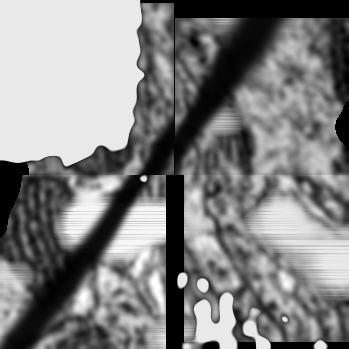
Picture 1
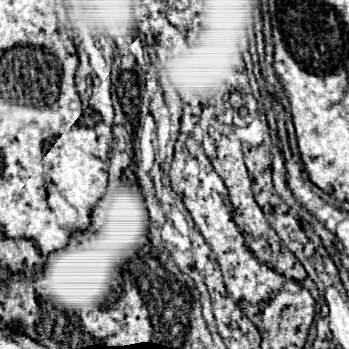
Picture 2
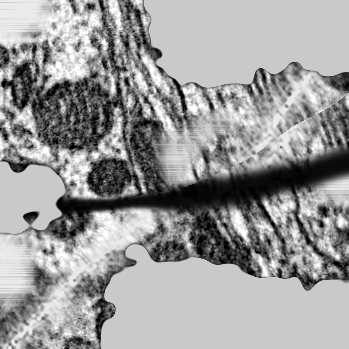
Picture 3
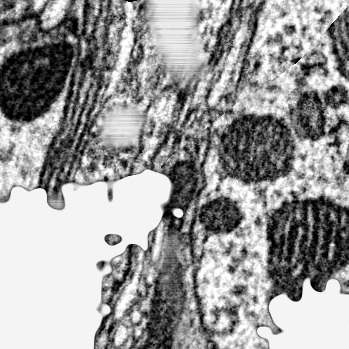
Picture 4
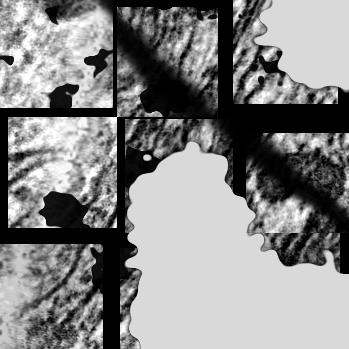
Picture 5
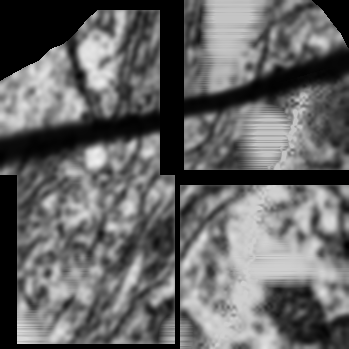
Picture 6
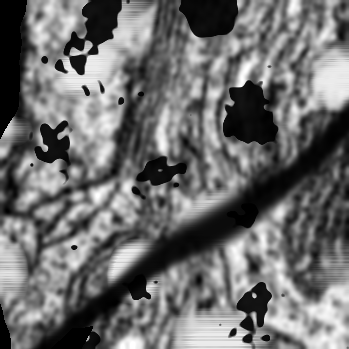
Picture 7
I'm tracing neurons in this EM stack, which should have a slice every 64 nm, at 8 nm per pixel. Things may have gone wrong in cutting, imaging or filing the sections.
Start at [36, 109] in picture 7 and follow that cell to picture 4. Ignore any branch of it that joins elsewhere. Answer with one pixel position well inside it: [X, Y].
[4, 101]

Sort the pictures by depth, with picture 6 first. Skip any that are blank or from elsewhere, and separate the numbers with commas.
6, 2, 4, 3, 5, 1, 7

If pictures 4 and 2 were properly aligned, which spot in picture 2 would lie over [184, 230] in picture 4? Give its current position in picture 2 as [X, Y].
[121, 136]

